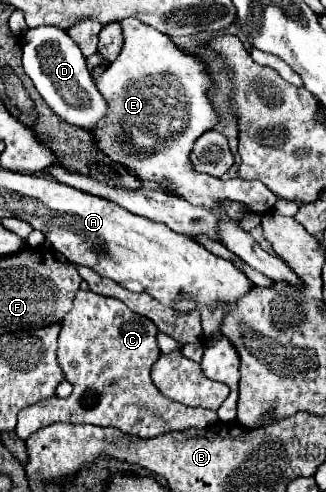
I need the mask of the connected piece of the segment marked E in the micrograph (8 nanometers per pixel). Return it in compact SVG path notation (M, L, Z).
M125 19L121 25L125 45L113 65L95 79L97 91L109 105L105 121L91 131L95 149L107 155L111 163L123 165L143 183L153 183L191 205L217 211L223 203L237 201L249 205L253 213L269 213L277 197L261 181L221 181L193 169L189 159L193 141L197 141L201 133L211 131L219 121L209 95L215 85L207 73L207 65L199 57L179 49L167 35L143 25L139 19Z

